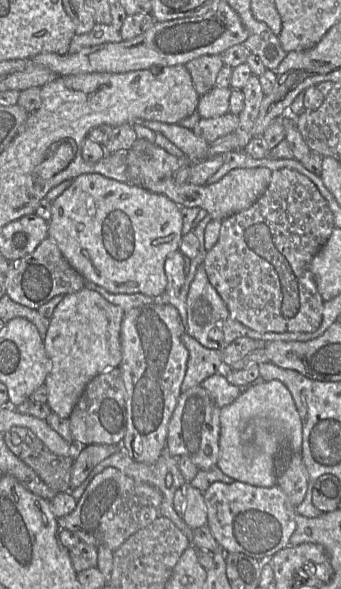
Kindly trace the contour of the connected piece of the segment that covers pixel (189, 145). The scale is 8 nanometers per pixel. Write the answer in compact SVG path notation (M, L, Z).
M144 119L134 120L134 124L139 124L156 133L163 134L193 162L207 157L209 143L203 138L196 136L188 128L178 124L167 124Z

